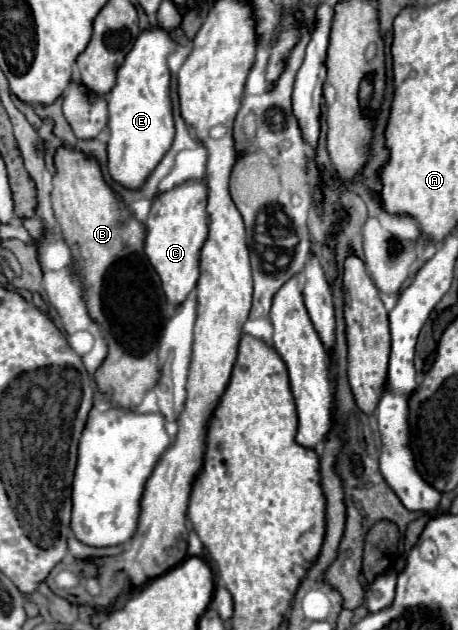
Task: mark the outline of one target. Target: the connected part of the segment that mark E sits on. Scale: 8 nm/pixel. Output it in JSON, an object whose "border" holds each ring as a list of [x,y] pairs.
{"border":[[[150,26],[140,32],[134,48],[126,54],[118,68],[118,82],[108,92],[110,110],[110,140],[108,140],[108,170],[110,176],[128,186],[140,188],[174,140],[174,116],[170,100],[170,70],[168,54],[176,50],[176,42],[168,30]]]}

